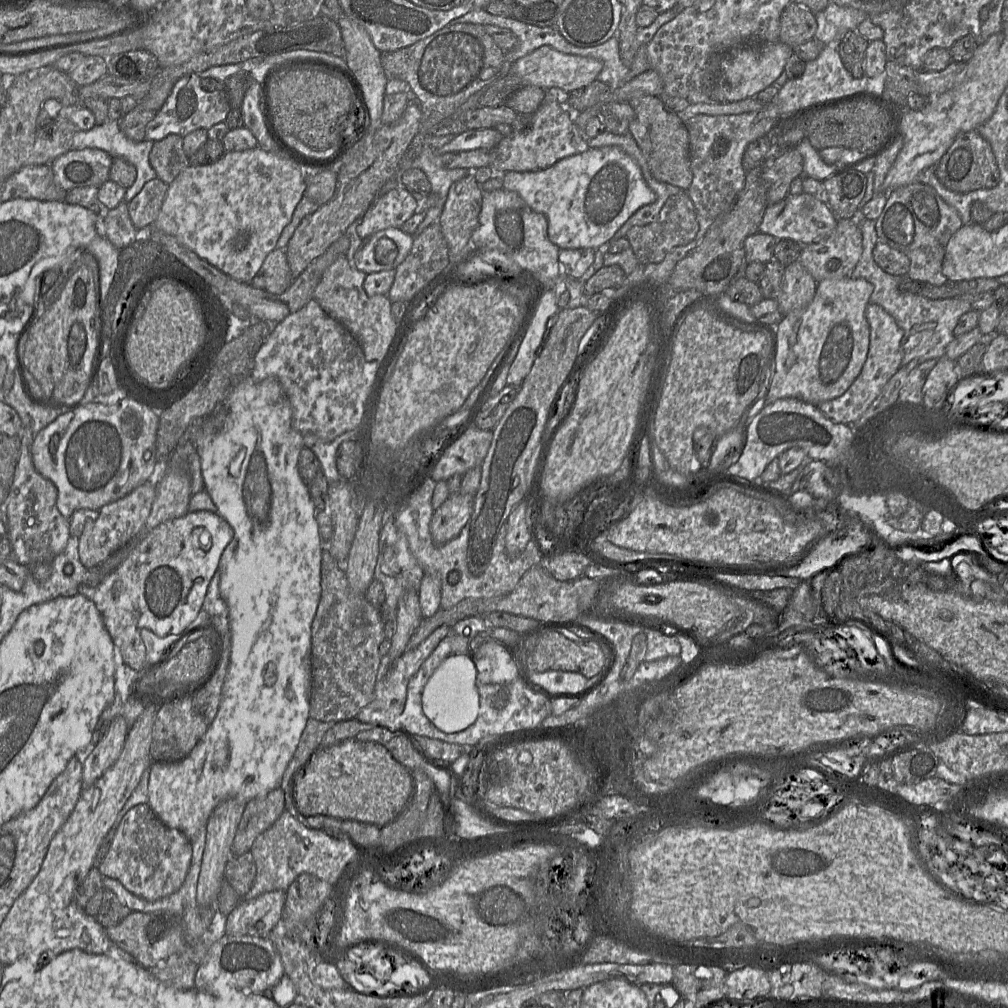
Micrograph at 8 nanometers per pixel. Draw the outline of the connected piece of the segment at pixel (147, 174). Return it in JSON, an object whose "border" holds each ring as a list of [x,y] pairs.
{"border":[[[109,119],[102,125],[96,124],[88,131],[75,131],[72,149],[99,149],[130,163],[136,170],[136,179],[133,185],[126,189],[123,201],[128,203],[141,191],[146,182],[157,178],[149,163],[153,143],[150,140],[131,141],[122,133],[120,121]]]}

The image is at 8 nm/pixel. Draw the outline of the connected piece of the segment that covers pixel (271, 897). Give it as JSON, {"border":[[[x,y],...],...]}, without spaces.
{"border":[[[281,890],[265,892],[251,899],[241,899],[226,916],[226,934],[268,938],[281,920],[285,901],[286,891]]]}

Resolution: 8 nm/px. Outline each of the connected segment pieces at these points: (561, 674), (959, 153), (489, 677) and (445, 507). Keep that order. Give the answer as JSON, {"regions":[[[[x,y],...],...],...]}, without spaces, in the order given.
{"regions":[[[[549,670],[528,671],[528,683],[554,694],[578,694],[597,684],[601,677],[586,678],[578,672]]],[[[975,130],[959,134],[934,166],[934,171],[943,186],[957,193],[991,189],[1000,182],[1000,173],[991,146]]],[[[485,641],[481,646],[472,650],[471,658],[477,669],[477,688],[479,683],[503,684],[510,683],[519,677],[518,666],[509,648],[496,641]]],[[[461,493],[449,495],[447,500],[434,510],[430,522],[430,534],[437,546],[456,538],[469,522],[474,506],[474,496]]]]}

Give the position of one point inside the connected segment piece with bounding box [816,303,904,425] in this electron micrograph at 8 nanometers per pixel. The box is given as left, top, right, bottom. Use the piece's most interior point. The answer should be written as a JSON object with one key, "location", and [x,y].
{"location":[884,358]}

